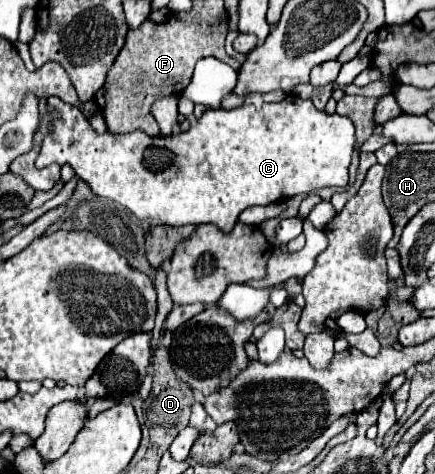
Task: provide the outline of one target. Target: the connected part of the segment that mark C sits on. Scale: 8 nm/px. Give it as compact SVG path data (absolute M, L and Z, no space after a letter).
M289 94L277 104L263 104L255 108L245 104L233 110L207 110L195 126L185 132L171 134L167 138L151 138L143 130L129 134L95 134L87 118L77 106L65 104L63 100L51 96L47 102L59 114L55 130L41 144L35 166L43 168L49 164L69 164L81 180L85 180L93 194L107 198L127 208L137 216L137 220L161 226L199 226L215 224L223 232L231 232L239 214L251 206L267 206L273 202L283 202L295 194L307 194L325 186L345 188L349 182L349 164L355 152L355 126L347 116L325 114L317 110L311 100L299 100L297 94Z

